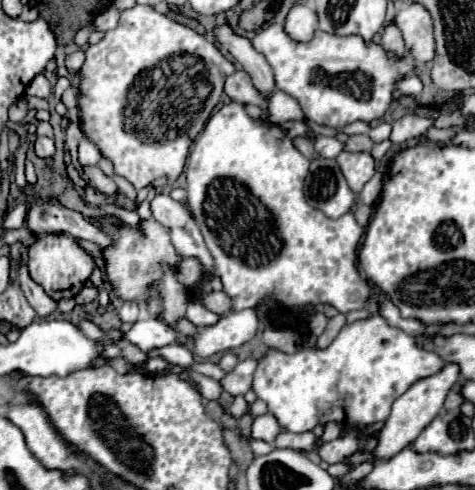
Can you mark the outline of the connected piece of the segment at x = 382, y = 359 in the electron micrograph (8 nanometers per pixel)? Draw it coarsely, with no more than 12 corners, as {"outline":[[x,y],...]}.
{"outline":[[379,314],[329,348],[269,350],[253,390],[279,426],[385,422],[445,362]]}

